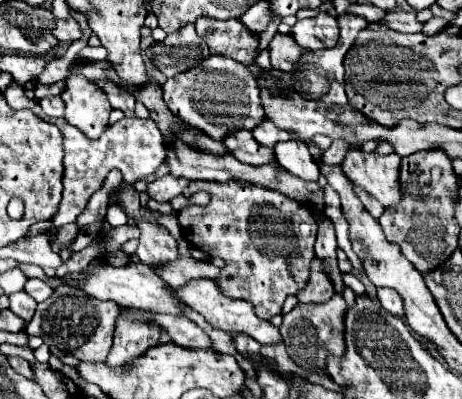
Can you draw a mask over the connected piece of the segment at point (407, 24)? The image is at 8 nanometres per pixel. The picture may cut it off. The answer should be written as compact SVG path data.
M399 10L389 12L385 16L385 24L399 32L421 32L423 30L423 22L415 18L415 12L399 12Z

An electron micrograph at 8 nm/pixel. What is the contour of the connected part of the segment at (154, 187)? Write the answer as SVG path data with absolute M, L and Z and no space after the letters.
M161 176L153 182L149 182L149 196L157 202L171 202L175 196L183 194L183 190L189 186L189 180L187 178L177 178L177 176Z

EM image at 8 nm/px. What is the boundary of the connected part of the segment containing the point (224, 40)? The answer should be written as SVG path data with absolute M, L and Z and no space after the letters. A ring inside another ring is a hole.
M199 18L195 22L197 34L207 42L211 54L227 56L245 64L255 60L255 50L259 38L253 36L239 20L215 20L215 18Z

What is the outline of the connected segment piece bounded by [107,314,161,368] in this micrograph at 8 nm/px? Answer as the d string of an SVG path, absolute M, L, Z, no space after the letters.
M121 314L115 326L115 344L109 352L107 364L113 368L123 366L129 360L145 354L147 348L159 344L159 338L159 326L147 326L147 322L131 322Z

